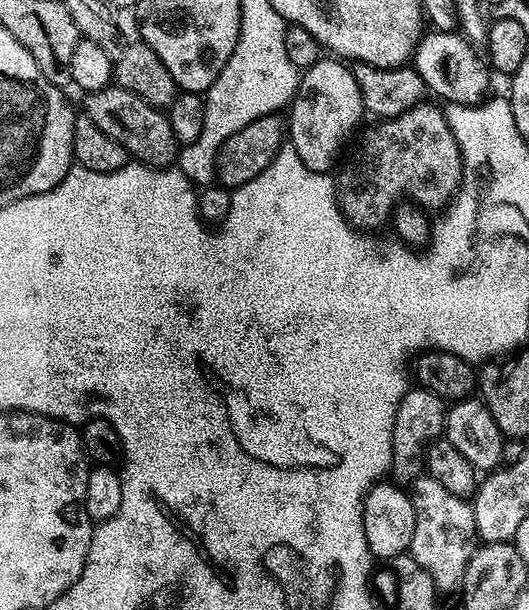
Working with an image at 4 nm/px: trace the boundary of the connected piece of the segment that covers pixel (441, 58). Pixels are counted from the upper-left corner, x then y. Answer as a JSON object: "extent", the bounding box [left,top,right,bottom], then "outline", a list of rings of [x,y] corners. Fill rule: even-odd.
{"extent":[415,32,490,106],"outline":[[[429,32],[417,44],[415,69],[425,81],[426,87],[433,90],[446,103],[458,102],[464,106],[476,106],[490,93],[490,67],[486,59],[477,55],[478,47],[468,38],[457,32]]]}

